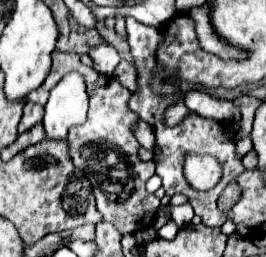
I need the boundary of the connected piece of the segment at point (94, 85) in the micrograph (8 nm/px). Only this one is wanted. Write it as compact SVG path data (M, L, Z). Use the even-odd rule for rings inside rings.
M56 50L52 54L52 70L48 74L48 78L40 84L40 88L32 90L28 94L28 100L36 102L36 104L46 104L50 90L58 84L58 80L72 72L78 70L88 86L88 96L90 96L90 112L88 112L88 120L86 124L74 126L70 128L68 134L68 142L70 142L70 156L76 168L84 170L88 180L92 182L94 188L94 196L96 196L96 206L102 214L104 220L112 222L122 234L132 234L134 230L146 228L154 222L156 210L160 206L160 200L146 192L144 184L150 176L154 176L154 162L142 162L138 158L138 142L132 136L132 128L138 120L136 112L132 112L128 108L128 100L130 100L130 90L124 88L116 78L108 78L100 72L96 72L94 68L86 66L80 62L78 54L68 54L68 52L60 52Z

